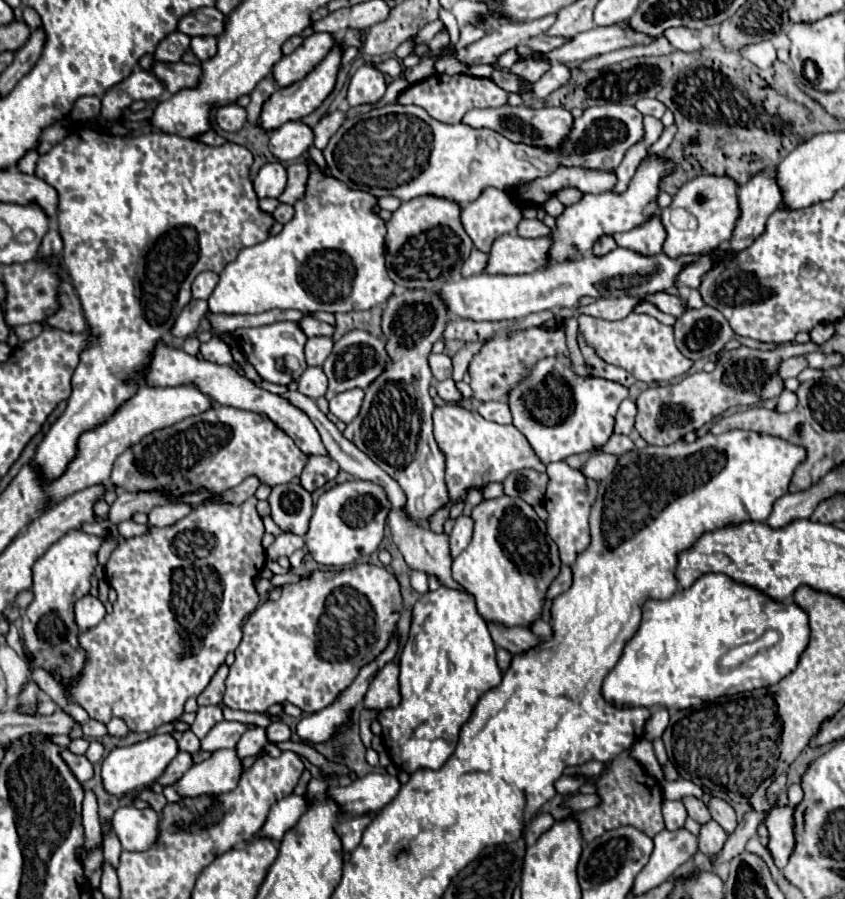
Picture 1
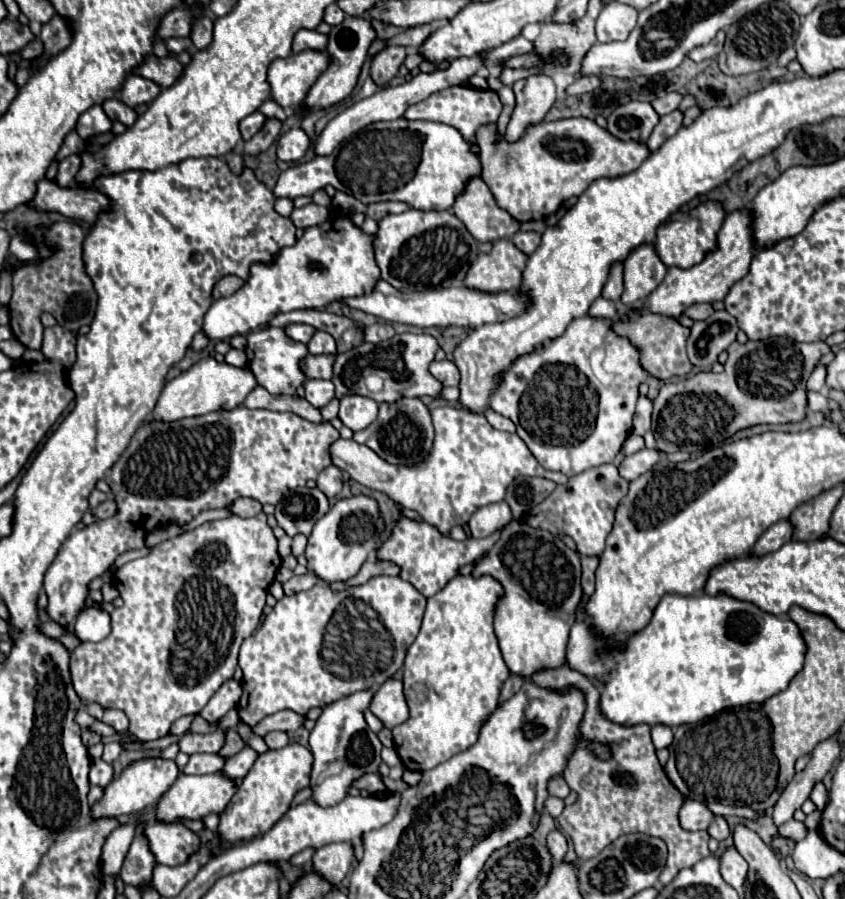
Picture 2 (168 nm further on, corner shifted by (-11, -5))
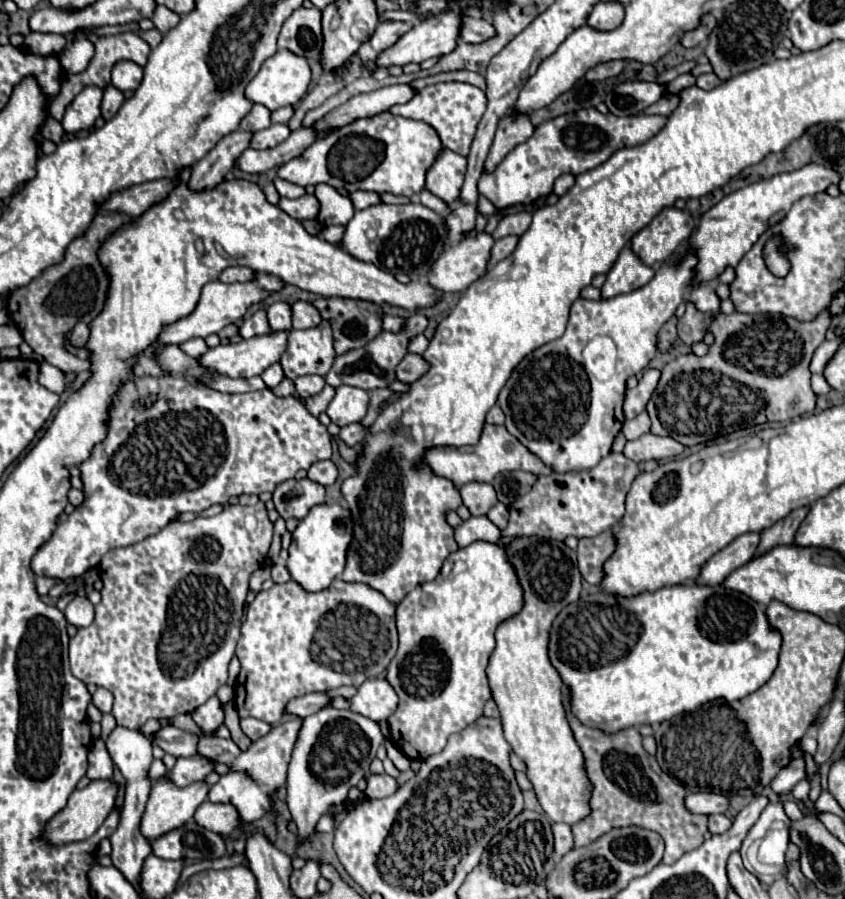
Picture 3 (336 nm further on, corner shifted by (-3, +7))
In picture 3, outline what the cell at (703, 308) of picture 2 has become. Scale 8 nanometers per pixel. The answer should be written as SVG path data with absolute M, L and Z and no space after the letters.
M701 284L699 288L693 288L689 294L689 302L693 302L705 314L719 312L719 304L721 304L713 284Z

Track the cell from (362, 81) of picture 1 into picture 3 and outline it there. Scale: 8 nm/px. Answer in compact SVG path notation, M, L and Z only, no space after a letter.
M381 20L377 24L375 34L361 44L359 48L359 56L361 60L375 60L375 56L379 56L379 52L387 50L389 46L393 46L405 32L409 32L411 26L407 22L395 22L395 20Z

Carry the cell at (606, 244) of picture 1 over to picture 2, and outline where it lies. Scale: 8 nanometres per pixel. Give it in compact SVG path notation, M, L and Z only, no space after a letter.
M615 262L615 264L611 264L611 272L609 272L609 278L603 286L601 296L607 298L607 300L617 302L621 294L623 294L623 264Z

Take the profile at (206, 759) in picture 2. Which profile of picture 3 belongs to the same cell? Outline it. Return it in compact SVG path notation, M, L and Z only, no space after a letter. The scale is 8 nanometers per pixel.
M213 736L213 738L199 740L199 754L211 760L217 760L217 762L231 764L241 754L241 750L237 748L233 740L223 740L223 738Z

